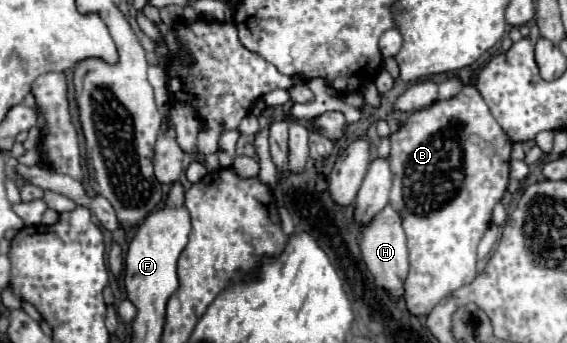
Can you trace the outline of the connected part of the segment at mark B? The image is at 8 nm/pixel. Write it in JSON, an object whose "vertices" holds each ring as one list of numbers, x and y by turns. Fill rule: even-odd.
{"vertices":[[467,84,463,86,453,98,449,100,441,100,441,102,435,102,433,106,429,108,423,108,423,110,417,110,413,112,403,124,401,128,389,136,391,140,391,172,393,172,393,188,391,188,391,196,389,196,389,204,401,214,401,220,403,220,403,230,407,234,407,246,409,246,409,262,411,262,411,270,409,270,409,276,405,280,405,302,407,302,407,308,411,314,415,316,427,316,431,312,431,308,435,308,437,302,441,302,445,296,449,296,451,292,459,290,461,286,469,284,475,276,477,276,477,244,479,240,483,238,485,230,489,228,489,222,491,222,491,212,495,208,495,204,503,198,505,190,507,190,507,182,509,182,509,158,511,158,511,148,513,148,513,142,511,138,503,132,503,128,495,122,495,118,491,116,489,112,489,106,485,104,483,96,479,94,479,90,473,86,473,84]]}

